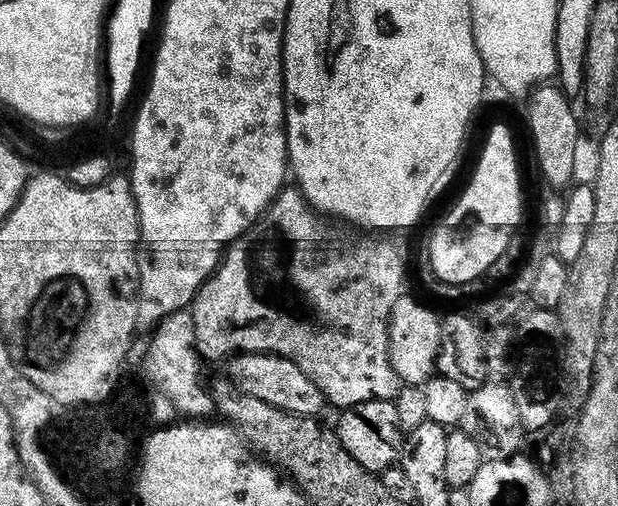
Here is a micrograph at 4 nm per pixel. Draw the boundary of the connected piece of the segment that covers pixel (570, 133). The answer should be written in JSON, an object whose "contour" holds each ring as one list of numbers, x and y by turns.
{"contour":[[540,85,534,88,526,96,525,102,527,127,531,130,531,143,535,146,539,171,549,186,566,188,572,182,571,174,575,171,575,142,579,139,579,119,571,108,574,106,555,85]]}

